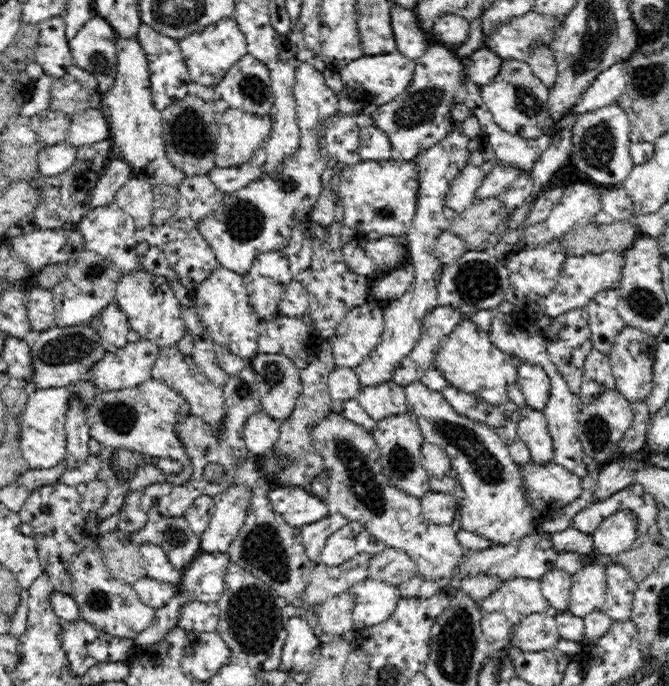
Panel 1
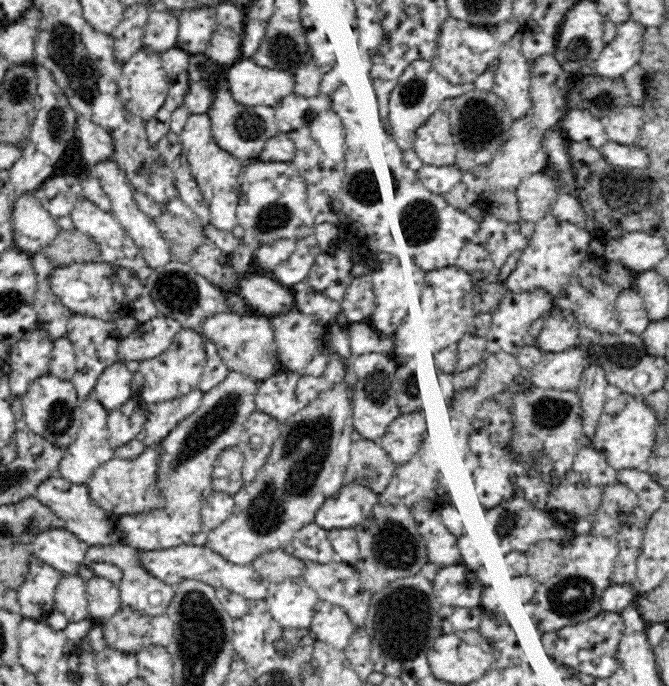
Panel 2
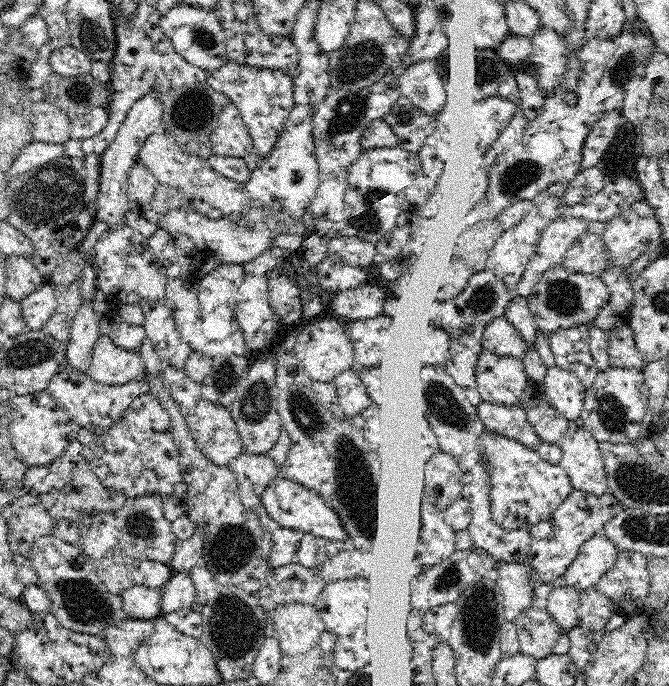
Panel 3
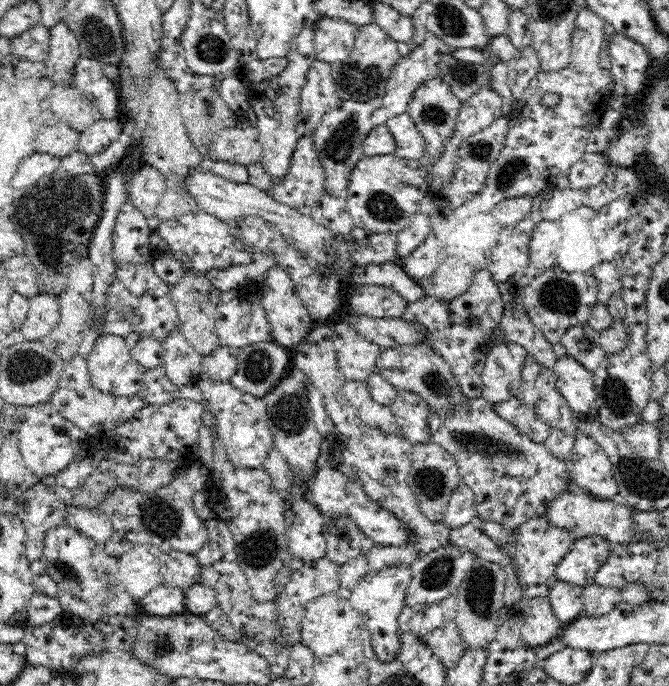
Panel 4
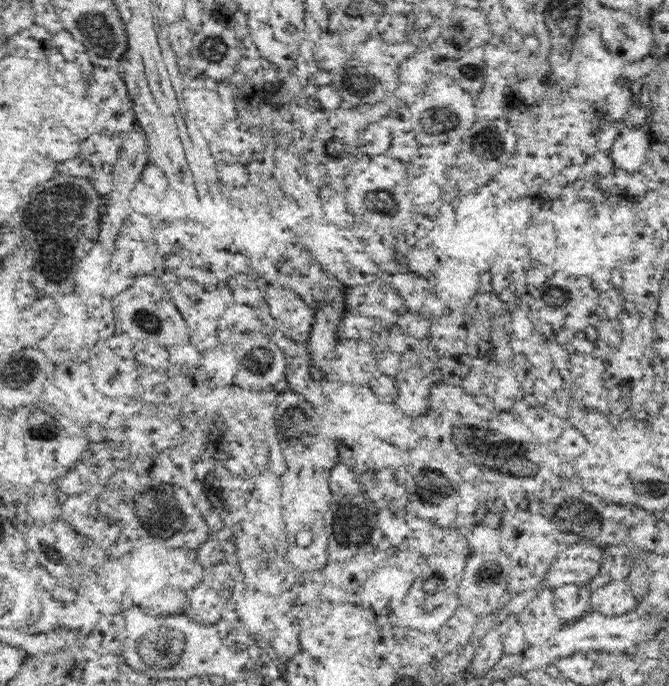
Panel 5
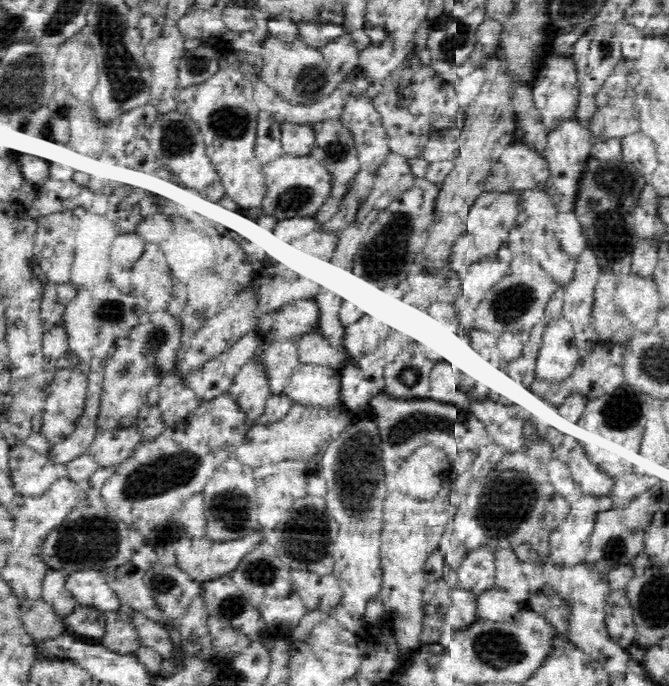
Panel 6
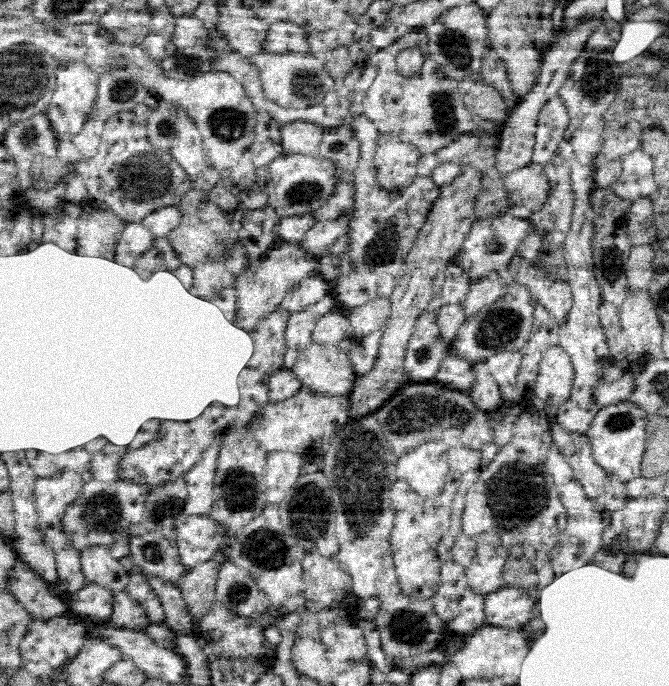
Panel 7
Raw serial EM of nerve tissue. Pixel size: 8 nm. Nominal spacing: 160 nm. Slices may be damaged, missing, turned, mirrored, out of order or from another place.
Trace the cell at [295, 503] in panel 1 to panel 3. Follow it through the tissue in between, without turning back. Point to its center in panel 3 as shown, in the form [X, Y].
[293, 506]

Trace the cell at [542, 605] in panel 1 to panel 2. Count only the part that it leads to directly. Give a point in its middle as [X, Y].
[140, 590]

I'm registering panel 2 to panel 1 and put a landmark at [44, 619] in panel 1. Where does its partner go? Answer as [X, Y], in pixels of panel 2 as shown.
[630, 617]

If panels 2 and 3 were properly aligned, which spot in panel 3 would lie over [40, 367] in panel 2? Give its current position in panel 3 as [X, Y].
[622, 372]

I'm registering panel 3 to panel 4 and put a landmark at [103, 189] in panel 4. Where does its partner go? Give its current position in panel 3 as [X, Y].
[99, 181]

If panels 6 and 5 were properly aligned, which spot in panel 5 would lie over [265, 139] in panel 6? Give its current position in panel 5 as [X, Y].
[407, 139]

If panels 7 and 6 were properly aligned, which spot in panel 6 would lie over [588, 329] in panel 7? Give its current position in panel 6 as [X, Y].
[593, 309]

